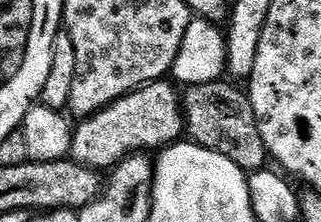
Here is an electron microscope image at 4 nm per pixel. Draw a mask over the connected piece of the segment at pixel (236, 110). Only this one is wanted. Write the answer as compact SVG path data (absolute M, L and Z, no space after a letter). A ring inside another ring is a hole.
M226 79L210 81L206 84L191 84L184 93L184 117L188 131L200 138L206 149L215 149L220 155L232 159L242 169L261 171L267 168L268 154L266 144L258 130L254 108L249 94L238 89ZM202 133L202 137L200 136Z

